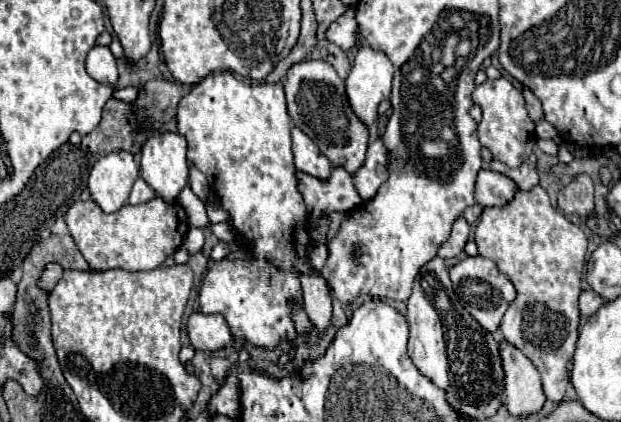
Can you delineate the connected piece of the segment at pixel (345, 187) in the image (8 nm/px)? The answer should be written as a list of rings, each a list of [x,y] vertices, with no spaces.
[[[333,167],[327,181],[319,181],[307,173],[297,173],[299,191],[307,203],[311,219],[329,215],[331,211],[351,211],[361,205],[361,197],[353,187],[351,175],[343,167]]]

